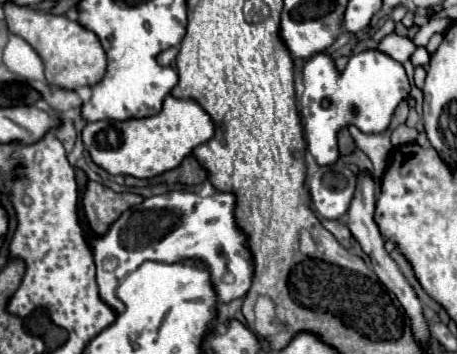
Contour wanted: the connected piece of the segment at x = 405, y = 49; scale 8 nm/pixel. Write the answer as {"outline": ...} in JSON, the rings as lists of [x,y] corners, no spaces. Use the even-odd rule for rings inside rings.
{"outline":[[[391,33],[391,35],[385,35],[385,37],[379,41],[379,47],[377,47],[377,49],[379,49],[381,53],[393,57],[393,59],[399,61],[399,63],[405,63],[405,61],[411,57],[411,53],[415,51],[415,45],[411,43],[411,39],[399,37],[399,35]]]}

